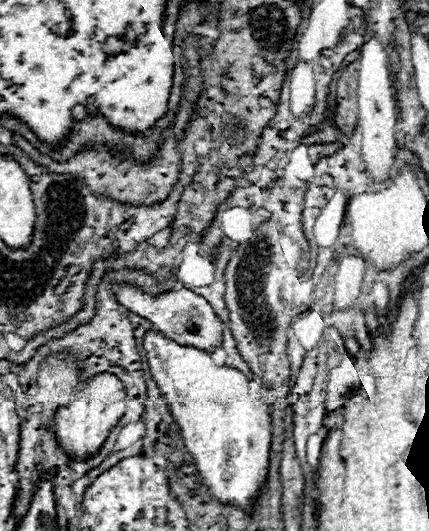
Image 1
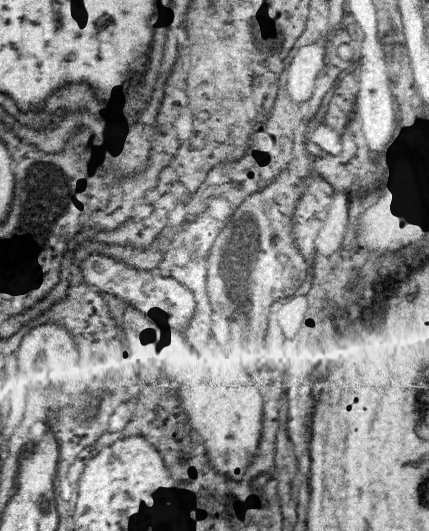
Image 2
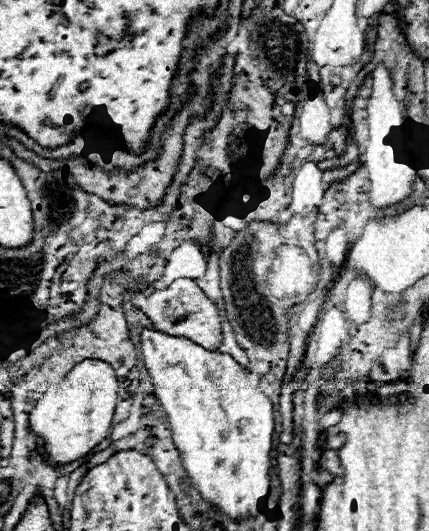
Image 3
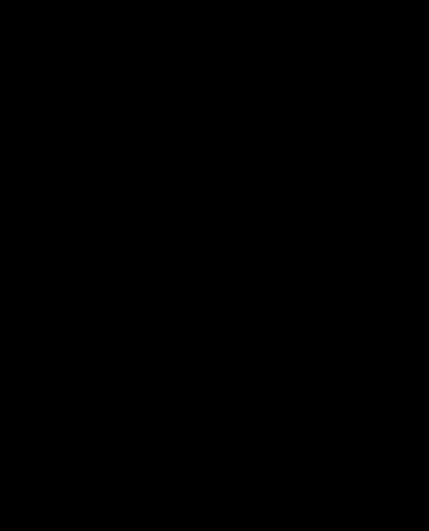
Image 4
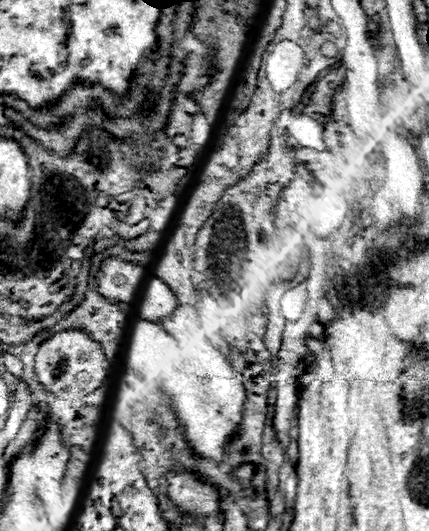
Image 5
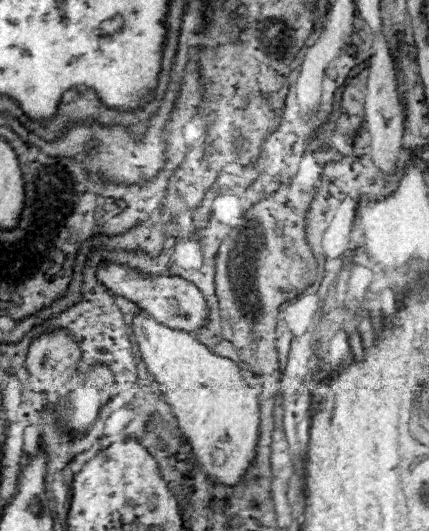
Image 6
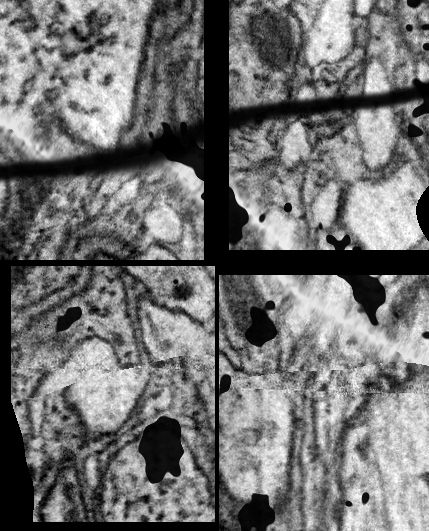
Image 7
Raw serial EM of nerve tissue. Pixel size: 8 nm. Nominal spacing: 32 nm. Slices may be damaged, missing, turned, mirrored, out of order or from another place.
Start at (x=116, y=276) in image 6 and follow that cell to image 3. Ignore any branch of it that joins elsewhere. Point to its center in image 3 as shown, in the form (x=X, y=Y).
(x=182, y=309)

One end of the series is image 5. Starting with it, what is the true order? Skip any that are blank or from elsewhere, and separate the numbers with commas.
5, 2, 6, 1, 7, 3

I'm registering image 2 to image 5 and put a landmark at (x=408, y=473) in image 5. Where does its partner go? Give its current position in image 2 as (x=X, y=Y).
(x=417, y=480)

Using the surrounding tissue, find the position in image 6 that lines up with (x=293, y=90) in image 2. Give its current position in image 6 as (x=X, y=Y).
(x=300, y=89)

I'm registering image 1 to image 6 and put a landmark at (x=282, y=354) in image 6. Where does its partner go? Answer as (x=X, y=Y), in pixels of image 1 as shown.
(x=290, y=367)

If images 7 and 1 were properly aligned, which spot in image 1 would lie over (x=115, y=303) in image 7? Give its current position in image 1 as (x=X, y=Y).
(x=124, y=340)

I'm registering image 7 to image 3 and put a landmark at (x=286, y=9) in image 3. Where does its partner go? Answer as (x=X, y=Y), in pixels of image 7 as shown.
(x=279, y=3)

